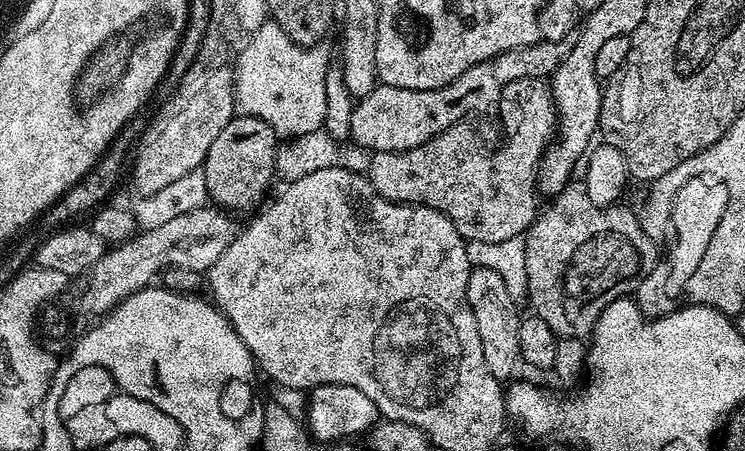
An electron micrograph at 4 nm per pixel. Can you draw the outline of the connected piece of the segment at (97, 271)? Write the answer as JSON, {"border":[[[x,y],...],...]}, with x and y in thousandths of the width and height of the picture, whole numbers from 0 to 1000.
{"border":[[[275,457],[259,470],[243,475],[217,501],[195,506],[187,519],[166,539],[146,548],[132,581],[115,605],[118,632],[113,639],[113,659],[106,681],[119,696],[144,696],[162,674],[168,661],[200,636],[204,621],[216,610],[221,594],[243,594],[278,605],[287,581],[293,581],[298,554],[314,537],[319,497],[305,468],[290,457]]]}

